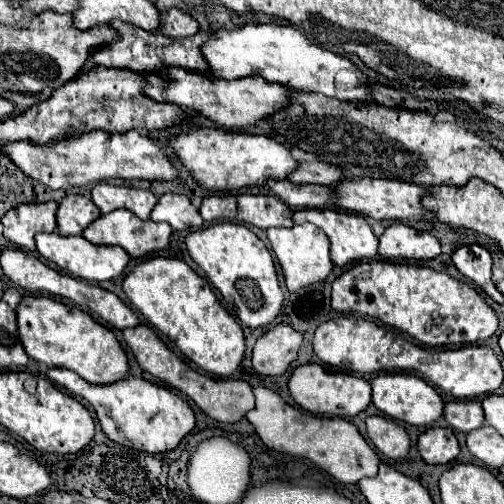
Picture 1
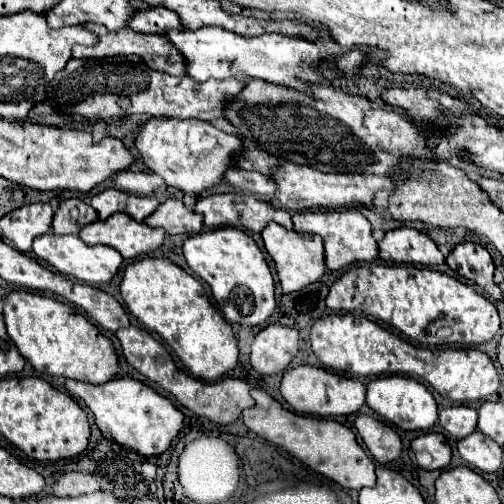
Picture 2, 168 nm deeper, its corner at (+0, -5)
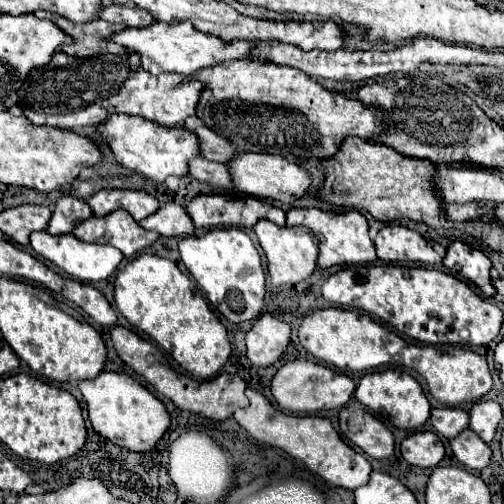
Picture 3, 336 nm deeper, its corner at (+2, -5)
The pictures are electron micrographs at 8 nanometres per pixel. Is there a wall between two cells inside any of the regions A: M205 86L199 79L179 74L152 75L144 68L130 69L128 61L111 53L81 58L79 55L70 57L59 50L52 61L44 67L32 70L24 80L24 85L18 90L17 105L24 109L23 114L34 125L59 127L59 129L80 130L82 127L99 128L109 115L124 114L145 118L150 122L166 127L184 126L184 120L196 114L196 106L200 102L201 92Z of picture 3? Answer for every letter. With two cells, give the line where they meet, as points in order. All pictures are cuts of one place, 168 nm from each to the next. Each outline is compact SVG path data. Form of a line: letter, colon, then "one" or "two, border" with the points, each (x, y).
A: one

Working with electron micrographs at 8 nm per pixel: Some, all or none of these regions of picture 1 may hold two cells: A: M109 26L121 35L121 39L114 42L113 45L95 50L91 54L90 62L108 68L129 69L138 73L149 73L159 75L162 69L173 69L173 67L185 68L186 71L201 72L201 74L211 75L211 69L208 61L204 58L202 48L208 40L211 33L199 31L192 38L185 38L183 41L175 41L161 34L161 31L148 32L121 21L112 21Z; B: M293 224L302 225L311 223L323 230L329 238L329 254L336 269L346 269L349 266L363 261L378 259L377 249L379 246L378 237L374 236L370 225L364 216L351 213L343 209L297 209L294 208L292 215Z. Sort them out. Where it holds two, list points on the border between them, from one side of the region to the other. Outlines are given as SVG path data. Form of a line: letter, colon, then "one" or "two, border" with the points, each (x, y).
A: one
B: one

